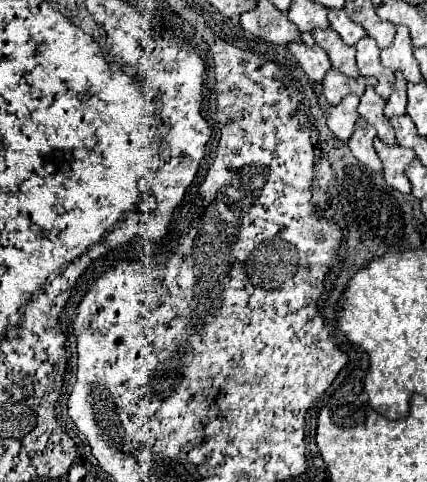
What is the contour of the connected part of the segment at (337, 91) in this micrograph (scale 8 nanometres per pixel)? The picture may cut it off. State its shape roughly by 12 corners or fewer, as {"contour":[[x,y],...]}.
{"contour":[[335,68],[323,80],[323,94],[337,106],[349,94],[361,96],[373,78],[349,78]]}

